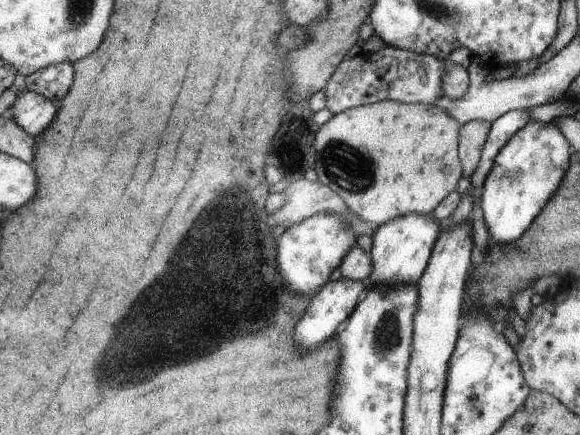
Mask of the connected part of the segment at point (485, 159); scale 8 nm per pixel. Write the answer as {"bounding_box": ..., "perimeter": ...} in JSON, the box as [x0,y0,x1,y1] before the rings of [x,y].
{"bounding_box":[471,110,532,201],"perimeter":[[[510,110],[508,113],[501,115],[496,121],[493,121],[481,153],[478,167],[471,176],[475,201],[477,197],[481,197],[483,183],[490,168],[494,165],[494,158],[521,127],[532,121],[528,119],[528,116],[528,110]]]}

